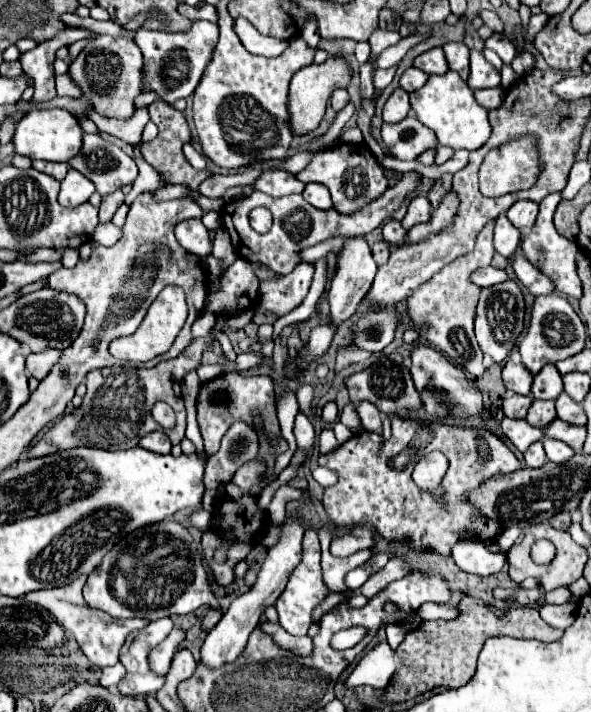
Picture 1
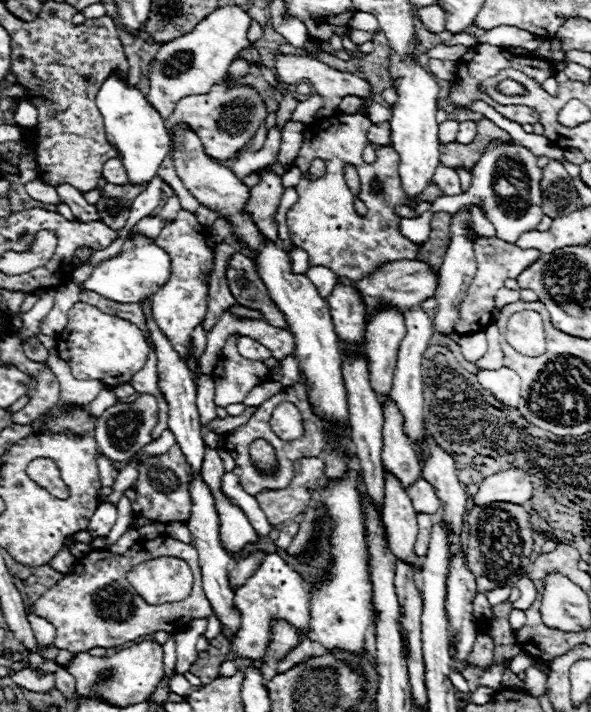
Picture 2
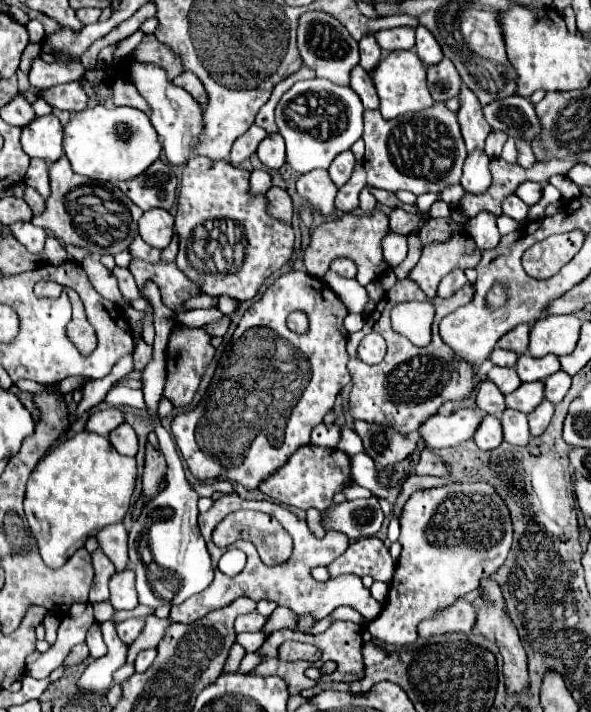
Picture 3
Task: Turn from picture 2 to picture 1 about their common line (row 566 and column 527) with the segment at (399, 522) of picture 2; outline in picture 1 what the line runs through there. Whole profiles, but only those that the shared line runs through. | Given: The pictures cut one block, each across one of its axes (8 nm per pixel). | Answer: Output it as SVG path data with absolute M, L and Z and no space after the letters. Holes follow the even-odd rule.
M534 400L532 408L528 410L526 422L536 426L536 428L544 428L548 426L552 420L556 418L556 410L554 410L554 402L552 400Z

